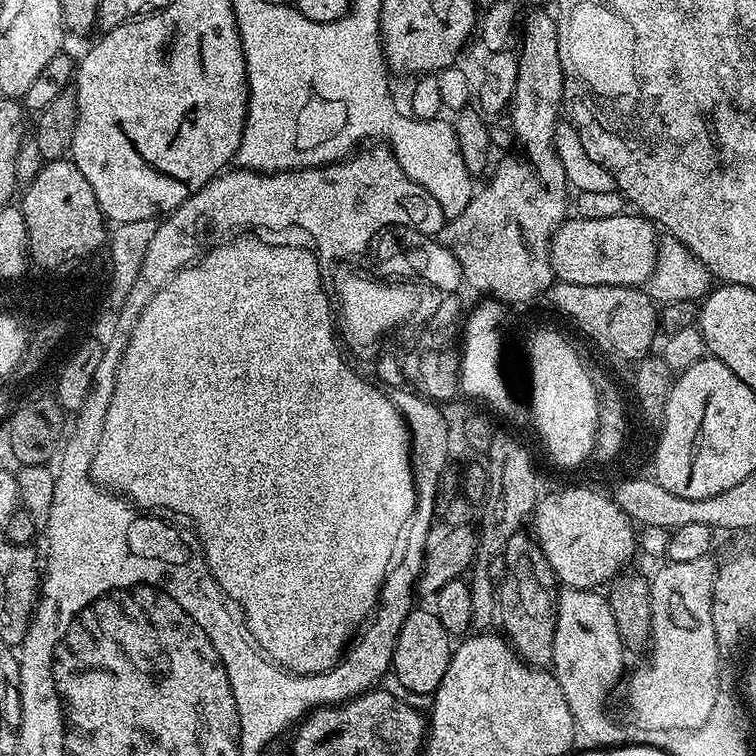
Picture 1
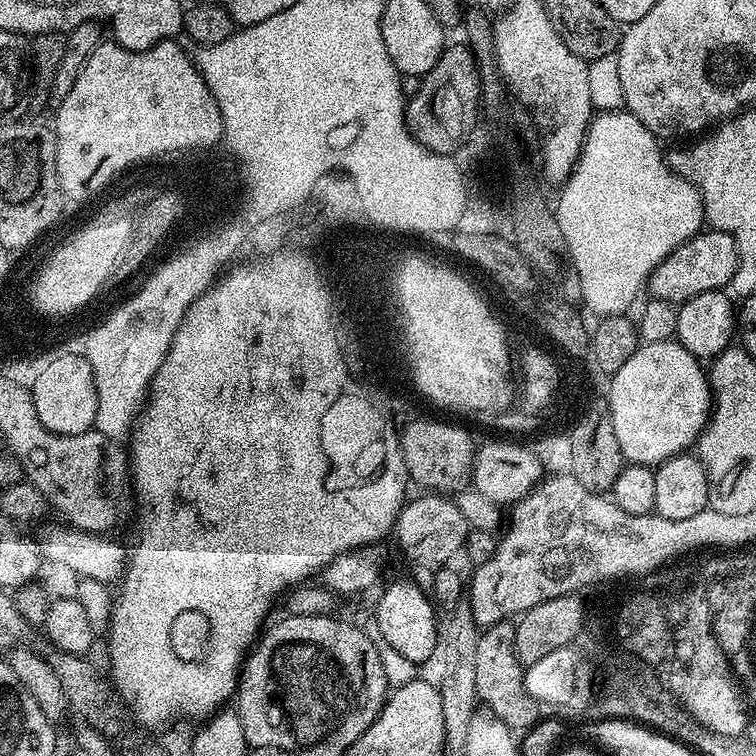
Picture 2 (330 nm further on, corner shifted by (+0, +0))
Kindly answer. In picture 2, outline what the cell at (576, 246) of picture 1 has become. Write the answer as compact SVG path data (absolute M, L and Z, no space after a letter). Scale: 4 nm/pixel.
M715 230L701 231L682 246L678 246L654 269L646 285L647 291L657 300L668 300L674 305L694 298L698 294L719 292L732 283L740 265L738 246L734 238L725 232Z

